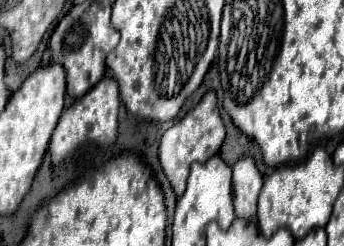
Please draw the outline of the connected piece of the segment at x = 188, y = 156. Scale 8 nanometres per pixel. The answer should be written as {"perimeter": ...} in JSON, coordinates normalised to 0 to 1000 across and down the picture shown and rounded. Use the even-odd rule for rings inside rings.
{"perimeter":[[[602,374],[584,398],[584,415],[555,455],[538,463],[538,480],[526,496],[503,504],[474,545],[468,585],[462,585],[462,659],[474,675],[485,732],[497,740],[515,805],[526,805],[526,789],[538,780],[549,675],[561,659],[602,659],[613,634],[625,634],[648,585],[648,561],[654,561],[654,512],[648,512],[648,488],[637,472],[625,374]]]}

